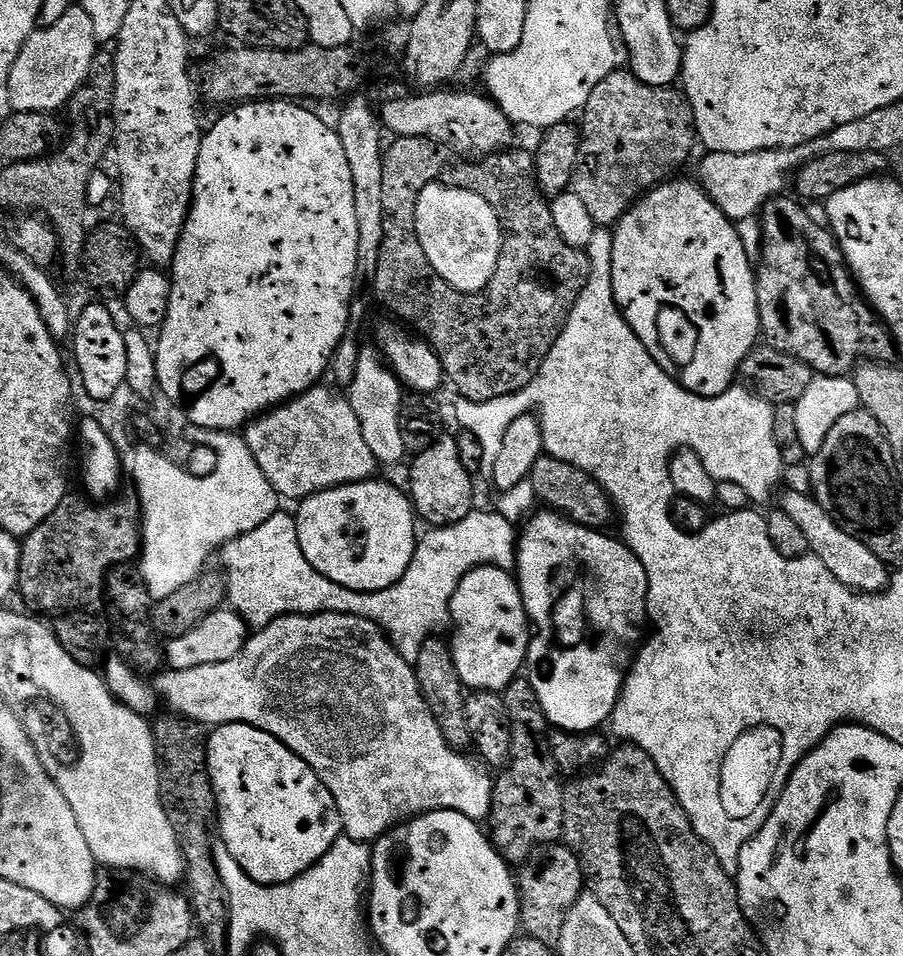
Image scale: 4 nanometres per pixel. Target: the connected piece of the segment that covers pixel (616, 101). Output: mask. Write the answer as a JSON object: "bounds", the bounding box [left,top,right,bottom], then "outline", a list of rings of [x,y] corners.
{"bounds":[570,70,698,226],"outline":[[[617,70],[602,78],[584,103],[583,116],[584,124],[579,125],[580,153],[570,190],[582,198],[586,210],[590,210],[590,218],[594,218],[598,226],[615,226],[640,197],[673,179],[679,173],[676,171],[687,162],[692,147],[698,144],[696,119],[683,91],[676,86],[646,86],[631,70]]]}

